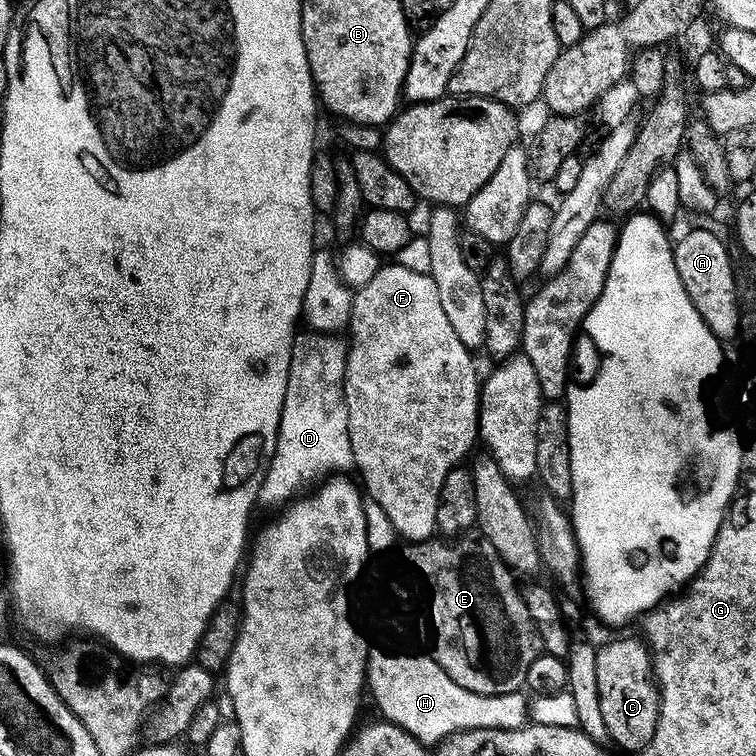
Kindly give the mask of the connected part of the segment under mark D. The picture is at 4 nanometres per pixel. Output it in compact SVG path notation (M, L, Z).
M304 330L292 341L286 398L282 402L274 454L264 471L264 481L256 495L257 505L261 509L283 509L317 482L333 474L347 473L344 471L353 467L348 411L344 397L344 371L348 349L345 341L340 341L340 338L336 334Z

